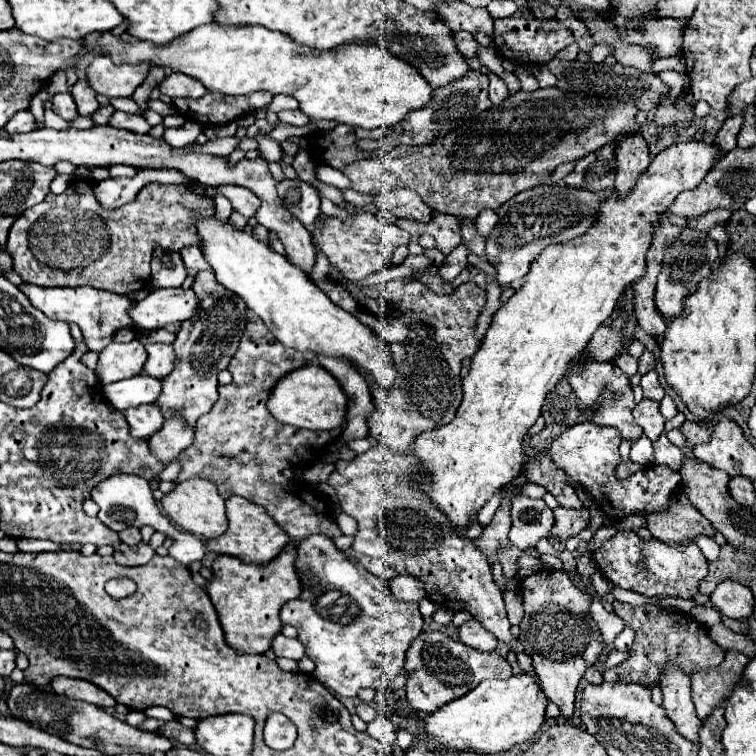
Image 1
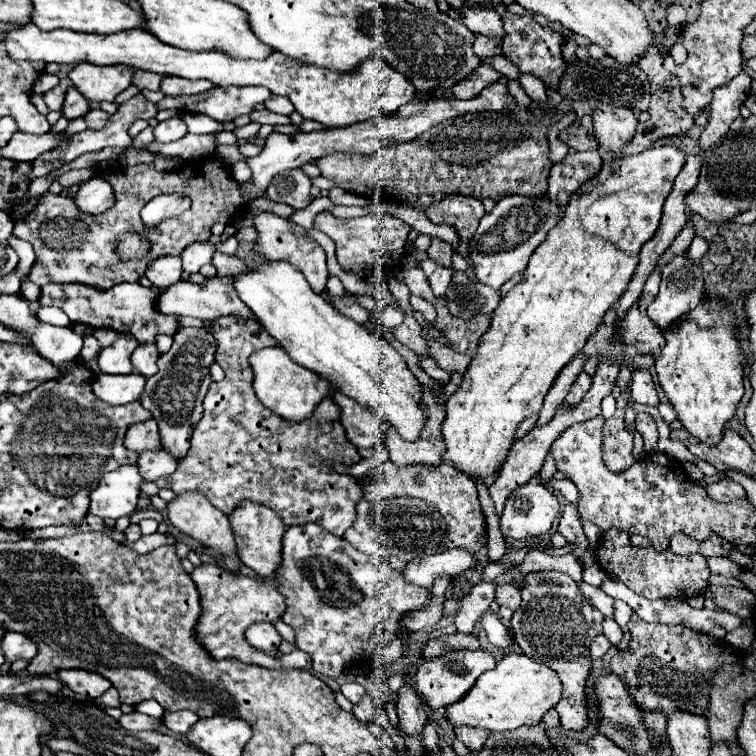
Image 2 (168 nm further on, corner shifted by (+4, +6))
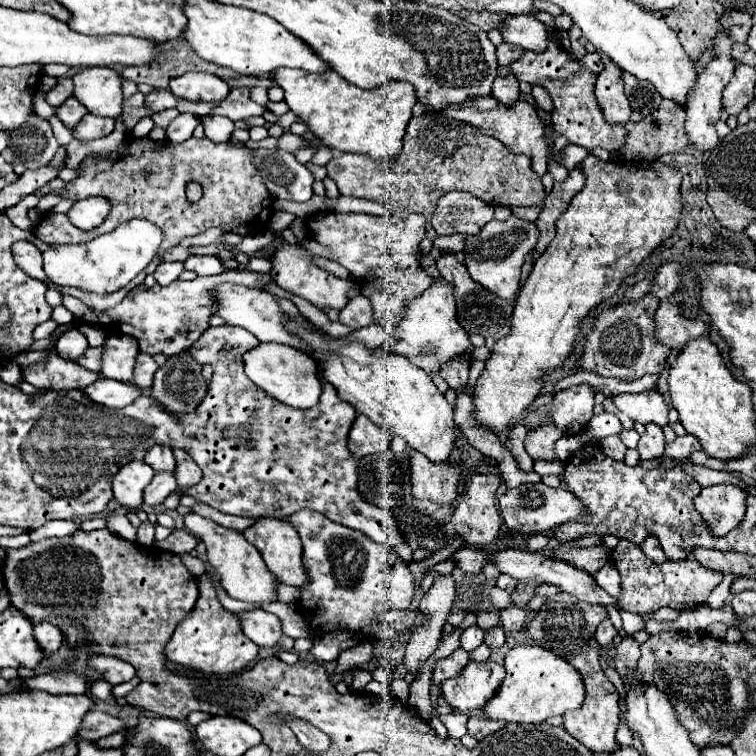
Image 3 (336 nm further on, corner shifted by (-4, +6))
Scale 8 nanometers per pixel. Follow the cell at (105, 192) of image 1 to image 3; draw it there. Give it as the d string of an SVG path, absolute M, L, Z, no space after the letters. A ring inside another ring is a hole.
M88 197L88 199L80 199L72 205L72 209L68 211L68 219L72 219L72 225L88 231L88 229L98 227L108 217L110 209L112 209L110 199Z

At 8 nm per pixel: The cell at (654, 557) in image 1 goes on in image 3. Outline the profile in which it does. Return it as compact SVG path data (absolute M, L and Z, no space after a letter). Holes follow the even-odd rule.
M620 539L616 549L612 549L612 561L622 577L624 593L620 605L624 611L632 611L632 613L650 613L660 607L672 607L684 611L704 605L708 593L722 581L722 573L704 567L694 559L654 563L642 553L642 549L636 543L628 539Z

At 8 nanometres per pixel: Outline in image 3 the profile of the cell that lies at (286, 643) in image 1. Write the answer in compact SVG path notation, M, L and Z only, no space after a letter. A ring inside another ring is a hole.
M256 609L250 613L240 613L240 619L244 635L258 647L276 647L280 643L282 625L276 615Z

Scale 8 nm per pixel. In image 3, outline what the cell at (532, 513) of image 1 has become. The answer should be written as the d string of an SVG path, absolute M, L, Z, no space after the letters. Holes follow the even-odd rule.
M524 483L524 485L520 485L512 491L506 491L500 497L498 503L500 503L500 513L502 513L502 519L504 519L506 527L512 533L520 533L520 535L552 531L558 525L562 525L570 519L578 519L584 513L584 507L580 505L580 501L576 499L574 493L570 493L564 487L552 489L544 483Z

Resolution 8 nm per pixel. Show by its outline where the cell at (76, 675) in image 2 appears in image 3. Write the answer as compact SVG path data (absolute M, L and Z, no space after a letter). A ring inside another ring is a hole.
M88 657L86 665L110 685L118 685L134 677L134 669L130 669L126 661L116 661L116 657Z

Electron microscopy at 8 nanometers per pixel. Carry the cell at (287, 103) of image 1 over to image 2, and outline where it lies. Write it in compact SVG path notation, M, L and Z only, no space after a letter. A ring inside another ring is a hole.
M272 95L264 105L266 109L274 113L282 113L282 115L290 115L294 111L294 105L288 101L288 97L280 97L280 95Z

